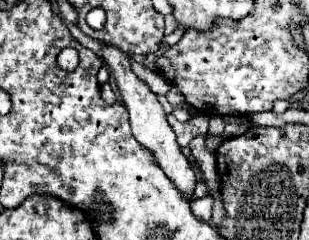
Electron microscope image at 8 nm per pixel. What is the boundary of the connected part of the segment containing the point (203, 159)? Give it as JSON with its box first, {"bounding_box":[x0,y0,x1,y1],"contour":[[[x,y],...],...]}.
{"bounding_box":[190,136,218,194],"contour":[[[198,136],[190,142],[190,150],[192,150],[192,156],[194,160],[202,166],[202,174],[204,174],[204,180],[206,180],[206,186],[212,194],[212,190],[218,188],[218,174],[216,174],[216,156],[212,152],[206,150],[204,146],[204,138]]]}

